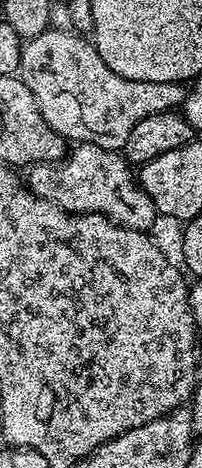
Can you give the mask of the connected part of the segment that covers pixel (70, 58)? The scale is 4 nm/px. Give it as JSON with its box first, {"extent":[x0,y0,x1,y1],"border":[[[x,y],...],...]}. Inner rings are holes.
{"extent":[20,28,186,152],"border":[[[49,28],[46,32],[29,39],[24,45],[20,67],[24,82],[40,104],[43,118],[65,141],[74,144],[97,144],[99,147],[117,152],[123,151],[134,124],[146,120],[146,116],[183,107],[186,97],[185,87],[179,82],[126,80],[126,76],[118,76],[118,72],[106,67],[106,62],[98,54],[95,45],[87,37],[75,32],[58,32]]]}

